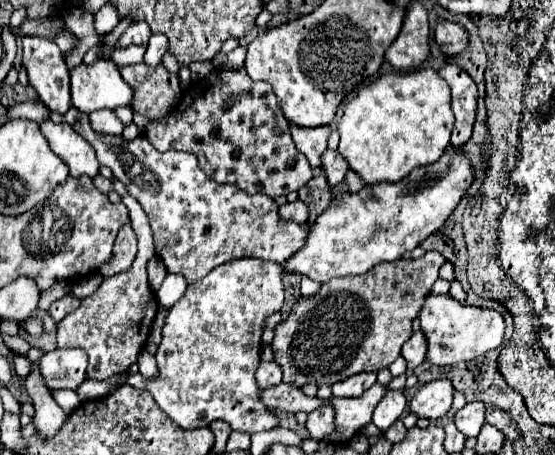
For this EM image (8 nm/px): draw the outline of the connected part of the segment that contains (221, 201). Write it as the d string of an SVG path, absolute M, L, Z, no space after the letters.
M70 107L66 115L60 115L60 121L70 123L74 131L84 135L84 139L90 141L90 145L96 149L100 165L106 165L112 169L114 177L122 181L128 189L128 193L142 205L150 219L150 227L154 231L154 245L156 255L164 261L166 269L170 273L180 273L186 277L188 283L194 283L208 275L214 267L228 263L232 259L240 257L260 257L264 261L276 261L282 263L282 259L290 259L302 243L306 243L306 229L298 223L284 221L278 215L276 203L262 195L246 195L234 185L218 185L212 179L204 175L204 171L198 167L198 161L192 153L180 153L180 151L156 151L146 137L136 137L134 141L122 139L122 135L102 135L96 133L90 127L88 115Z

